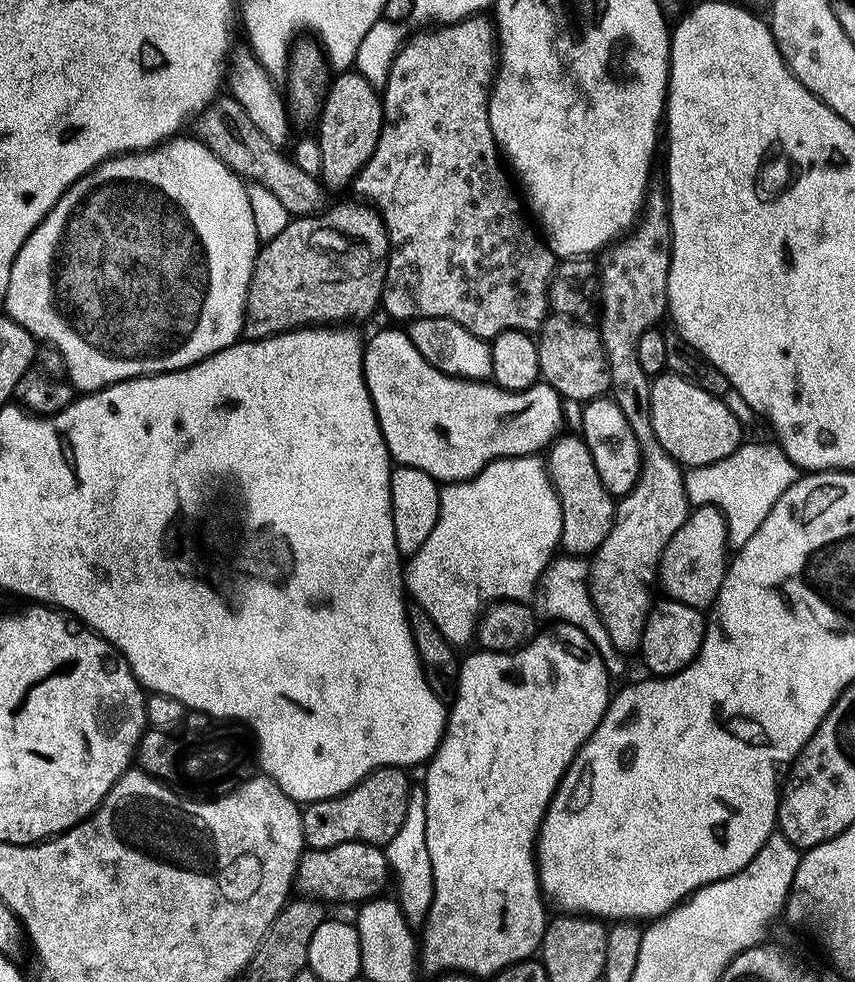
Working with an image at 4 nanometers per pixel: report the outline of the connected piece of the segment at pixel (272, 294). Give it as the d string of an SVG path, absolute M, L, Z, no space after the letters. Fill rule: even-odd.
M331 210L325 211L323 214L317 214L315 216L298 216L287 221L289 224L269 242L268 245L261 247L256 253L256 261L254 262L254 270L252 271L252 277L250 278L250 286L246 290L246 302L244 303L244 331L242 333L243 339L246 340L265 340L271 336L277 336L283 332L292 332L296 328L311 328L313 326L336 326L341 322L352 322L348 320L364 320L372 311L381 307L380 295L382 294L382 286L384 285L384 279L386 278L386 270L388 269L388 231L385 230L383 223L375 222L372 224L372 220L368 216L335 216Z

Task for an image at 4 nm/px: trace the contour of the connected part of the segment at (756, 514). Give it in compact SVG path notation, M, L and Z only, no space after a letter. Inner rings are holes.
M746 442L734 454L716 463L691 469L690 475L685 477L685 488L693 507L715 506L721 511L726 520L729 541L741 548L766 520L778 498L799 477L799 468L790 462L779 445Z

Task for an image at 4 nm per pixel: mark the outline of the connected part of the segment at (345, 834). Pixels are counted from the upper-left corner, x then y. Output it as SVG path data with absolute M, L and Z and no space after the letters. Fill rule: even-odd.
M379 768L374 770L364 780L360 780L348 792L341 796L335 796L329 800L315 800L313 804L307 805L302 812L302 834L305 845L309 849L319 849L339 846L344 842L360 842L377 846L387 845L394 834L402 826L408 809L408 784L409 773L403 768Z

